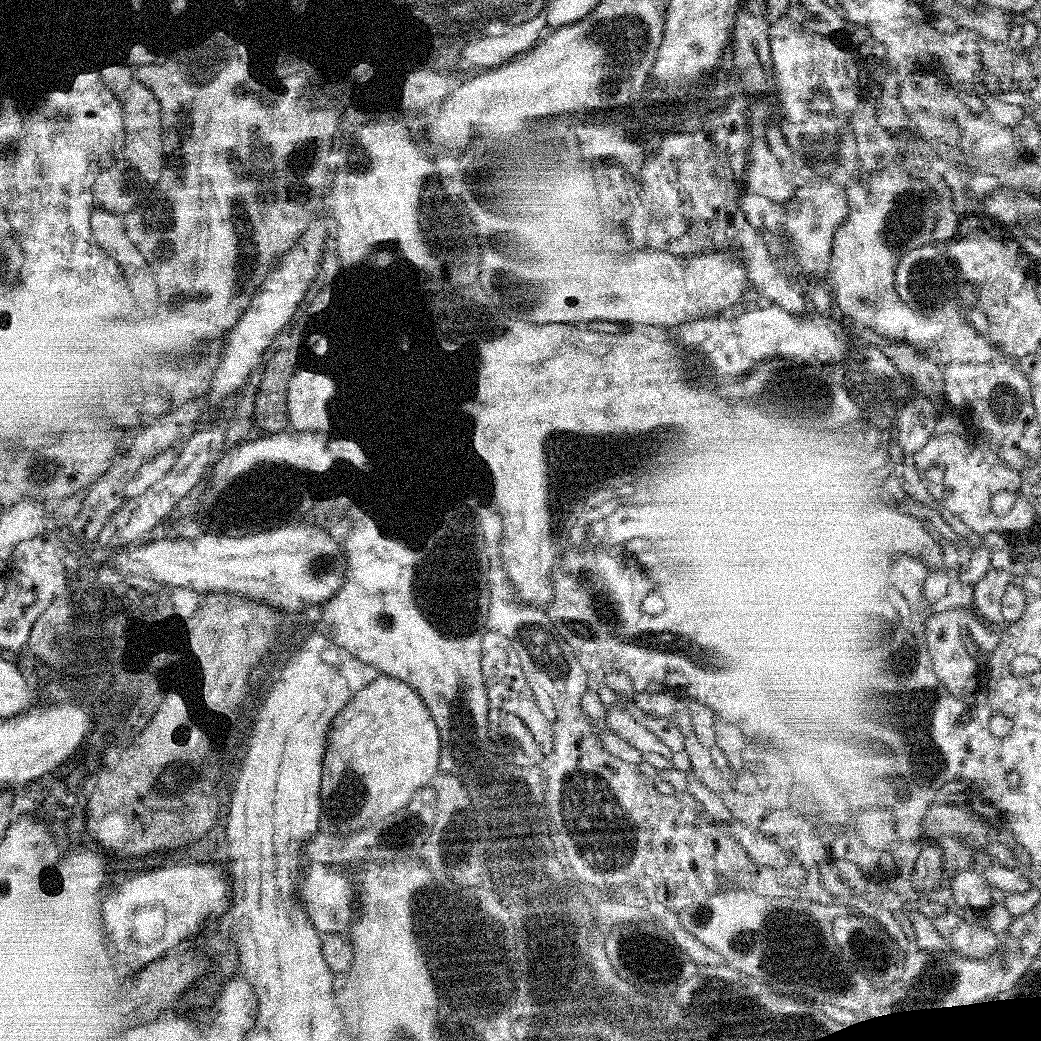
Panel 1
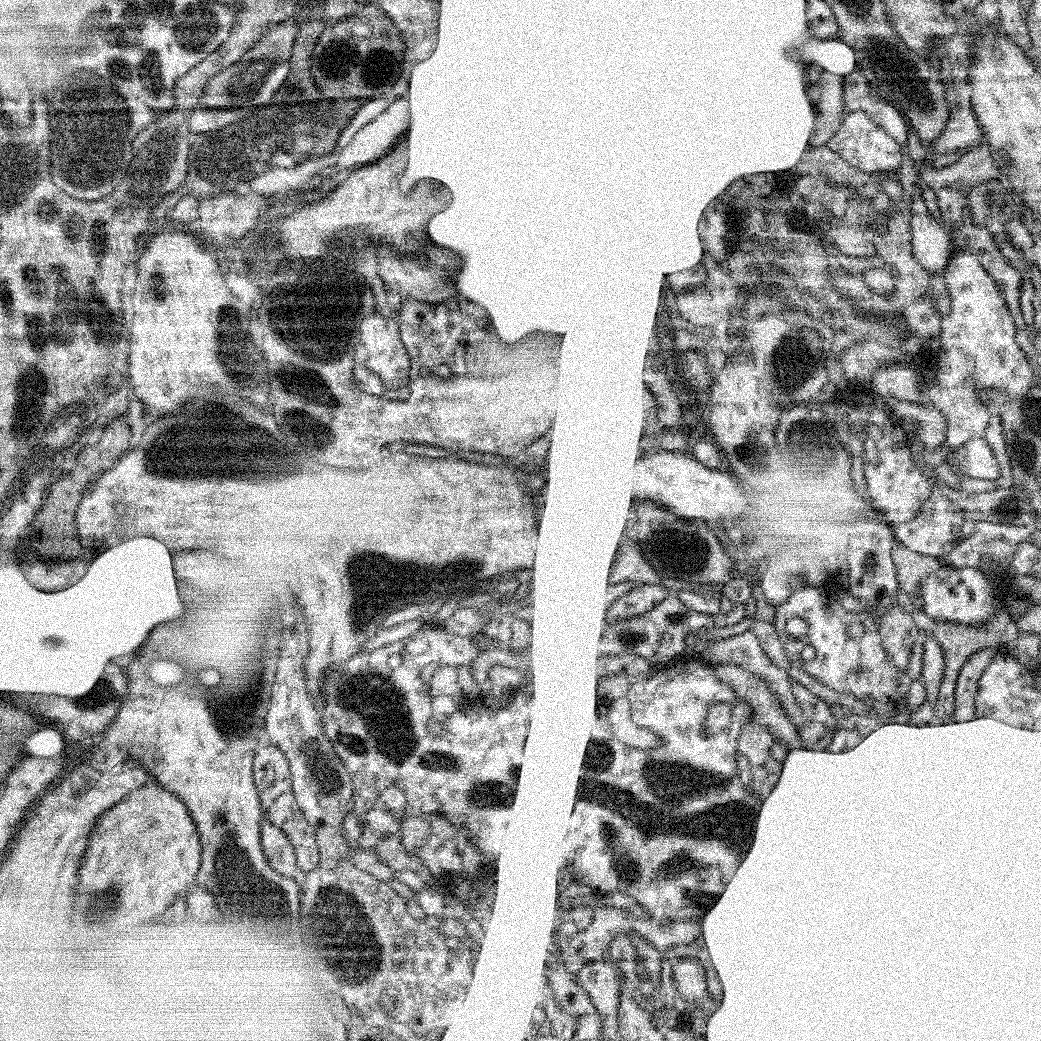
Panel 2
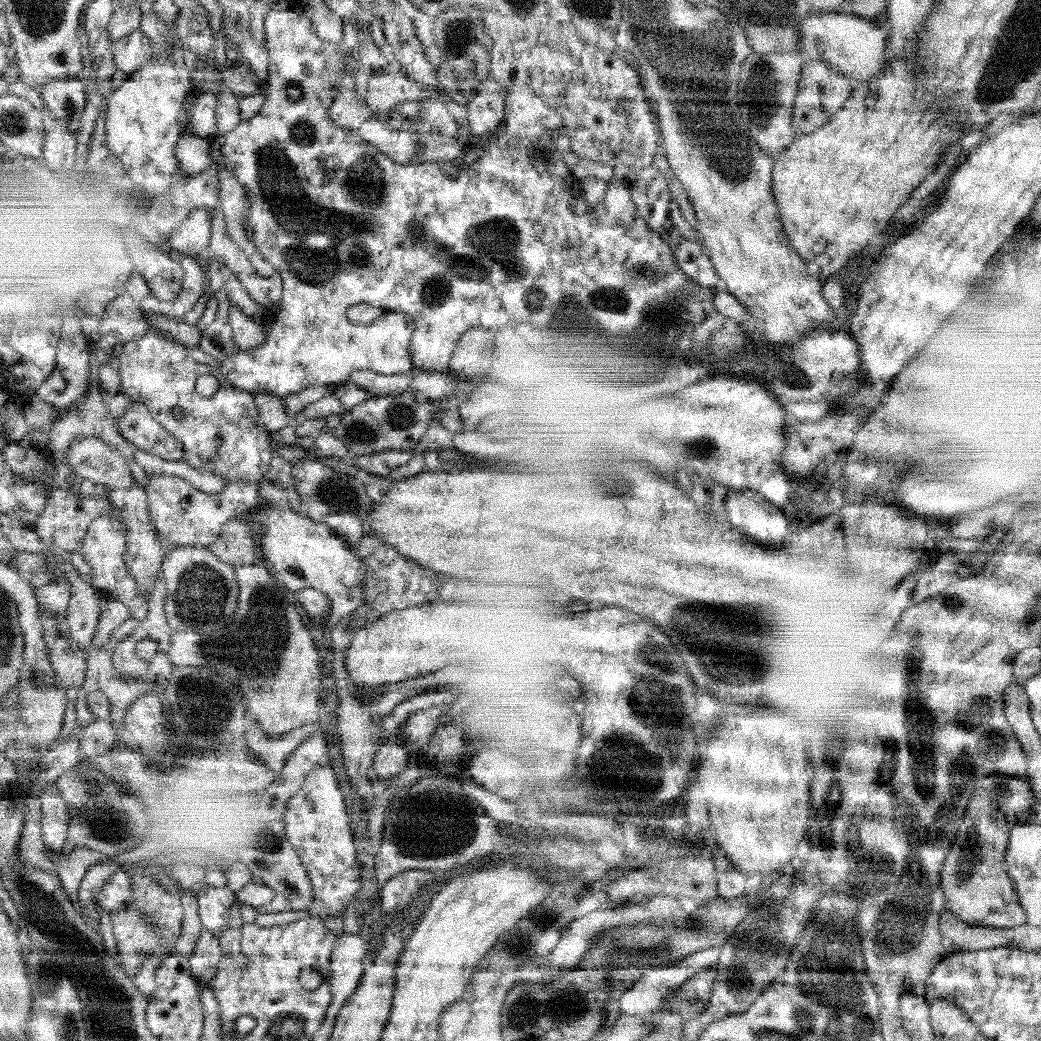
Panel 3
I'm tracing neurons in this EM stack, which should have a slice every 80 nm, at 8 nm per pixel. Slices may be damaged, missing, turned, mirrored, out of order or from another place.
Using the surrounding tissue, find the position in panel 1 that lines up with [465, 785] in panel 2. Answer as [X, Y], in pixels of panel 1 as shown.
[686, 659]

